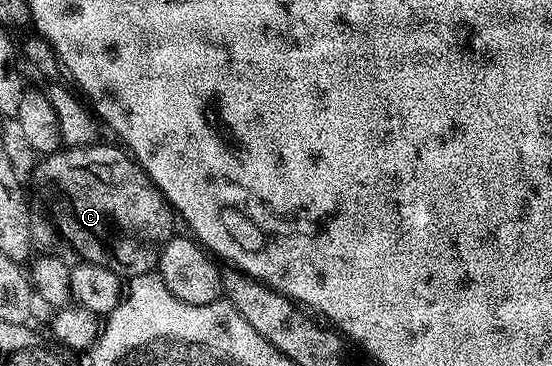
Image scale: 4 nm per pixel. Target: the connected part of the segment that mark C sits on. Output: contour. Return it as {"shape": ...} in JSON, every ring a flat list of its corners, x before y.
{"shape":[[95,142,88,145,87,148,67,148,63,147,61,150,53,152,51,156,41,157,37,162,38,165,34,168,34,173,31,174,30,180,34,183,34,192,32,188,32,196,39,200,40,203,46,207,46,212,50,215,52,223,58,227,58,232,79,252,81,259,87,264,95,264,96,266,104,266,108,270,112,270,115,274,123,278,132,276,139,276,145,272,155,271,158,267,158,259,164,250,164,246,176,234,176,213,164,197,162,192,157,188,148,178,148,174,135,162,133,156,129,152,123,150,121,147,115,146,113,148,110,144,102,144,103,142]]}

